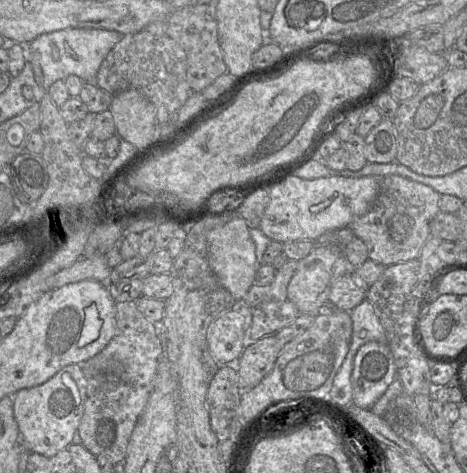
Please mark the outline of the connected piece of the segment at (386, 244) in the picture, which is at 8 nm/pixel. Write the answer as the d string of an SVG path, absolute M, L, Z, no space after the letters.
M399 175L381 179L379 193L362 216L349 227L367 247L368 258L384 267L414 259L430 237L429 223L439 212L440 194L430 186Z

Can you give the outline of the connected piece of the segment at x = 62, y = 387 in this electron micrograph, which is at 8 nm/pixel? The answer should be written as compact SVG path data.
M70 364L43 384L25 388L13 395L13 414L18 430L30 451L51 457L72 444L86 400L87 381L83 367Z

